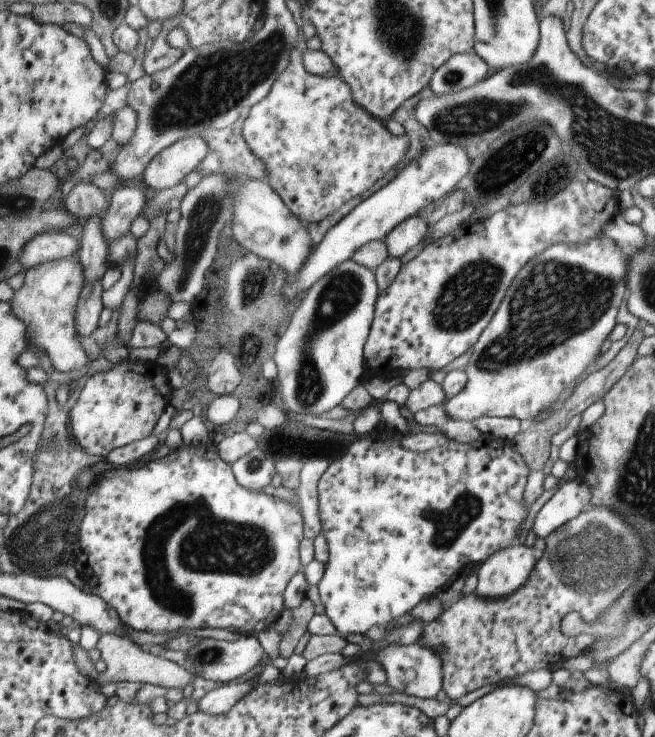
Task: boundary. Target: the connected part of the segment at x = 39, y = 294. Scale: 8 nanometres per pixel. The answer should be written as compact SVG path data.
M76 255L48 261L26 270L23 285L11 298L13 313L27 326L29 347L40 346L60 372L84 369L89 358L77 339L75 310L83 287L83 268Z

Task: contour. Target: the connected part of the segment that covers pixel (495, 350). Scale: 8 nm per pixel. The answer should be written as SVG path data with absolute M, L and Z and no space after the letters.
M600 234L578 244L550 245L534 256L534 260L525 262L520 274L514 278L514 284L510 281L506 296L488 328L484 328L473 344L472 355L464 370L466 384L456 396L445 402L449 417L471 423L482 415L512 417L529 423L544 418L560 405L576 383L595 368L603 342L617 324L616 314L626 300L629 258L616 242Z

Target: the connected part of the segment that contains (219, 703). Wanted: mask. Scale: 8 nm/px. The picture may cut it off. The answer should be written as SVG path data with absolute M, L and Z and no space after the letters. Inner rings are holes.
M232 682L205 694L197 703L199 710L211 715L228 712L246 693L254 687L254 683Z

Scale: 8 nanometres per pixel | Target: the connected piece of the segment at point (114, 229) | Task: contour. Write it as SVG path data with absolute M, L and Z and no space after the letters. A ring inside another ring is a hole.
M114 187L109 190L109 207L101 218L102 236L108 244L130 234L131 224L146 205L144 192L135 187Z

